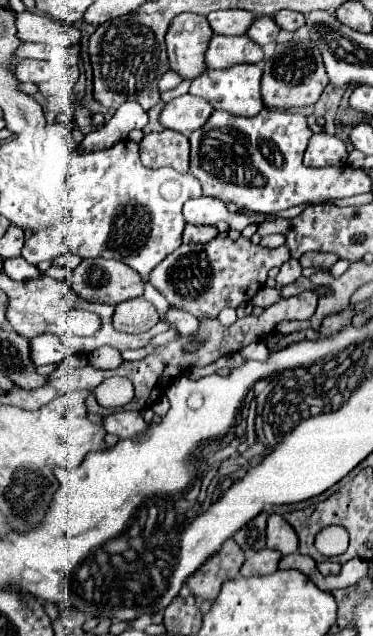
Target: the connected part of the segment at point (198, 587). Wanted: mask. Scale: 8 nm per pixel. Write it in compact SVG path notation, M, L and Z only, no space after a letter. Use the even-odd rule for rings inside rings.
M229 538L223 542L223 546L217 554L213 554L205 564L201 564L199 570L195 570L187 578L185 584L189 586L189 590L195 598L215 600L225 578L237 576L243 562L245 562L243 550L237 546L237 542L233 538Z

